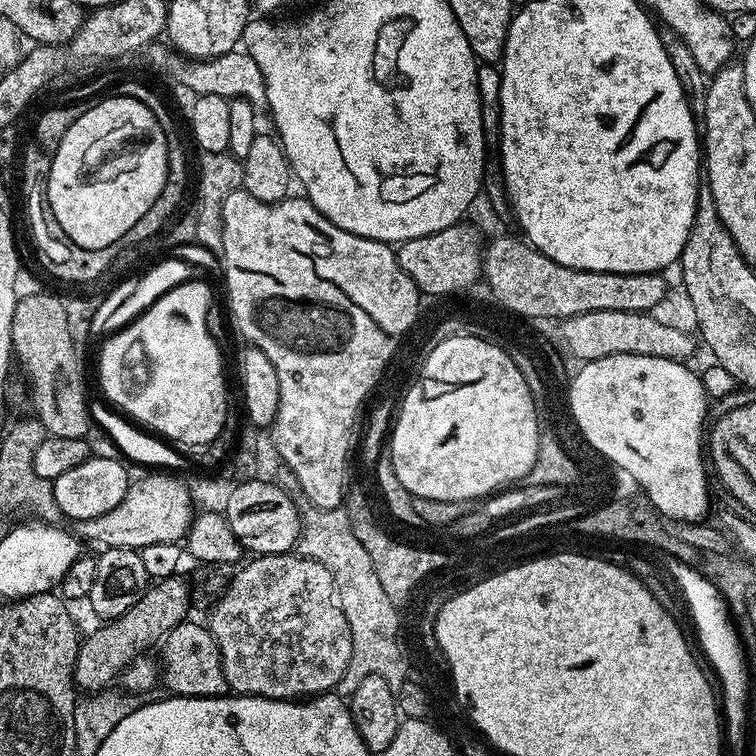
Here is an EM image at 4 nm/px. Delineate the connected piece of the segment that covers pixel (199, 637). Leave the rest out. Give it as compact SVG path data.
M185 622L174 626L159 645L160 660L158 668L162 673L162 684L173 696L211 696L229 695L226 674L222 670L222 654L212 632L203 623Z

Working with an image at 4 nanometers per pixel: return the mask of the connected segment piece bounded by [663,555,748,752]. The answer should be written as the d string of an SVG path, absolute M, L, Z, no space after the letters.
M665 555L663 560L665 566L668 567L667 575L669 577L672 575L676 579L675 587L686 605L686 612L688 608L693 622L696 623L696 636L700 639L701 648L699 651L701 653L704 651L708 655L714 676L714 671L716 671L715 679L722 693L722 720L726 725L727 747L729 744L734 751L740 752L744 748L744 727L748 724L748 668L744 665L744 652L740 649L740 640L736 637L731 622L728 621L729 609L719 590L704 576L699 567L684 564L670 555Z

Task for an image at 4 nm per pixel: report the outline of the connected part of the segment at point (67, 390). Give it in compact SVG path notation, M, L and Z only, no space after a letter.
M40 292L37 296L21 295L14 311L13 350L18 368L24 371L28 379L28 388L32 391L32 408L35 419L42 422L45 433L58 438L85 438L90 426L89 401L84 400L84 376L80 373L80 360L76 357L76 344L72 341L72 328L68 325L68 312L56 296L47 296Z

